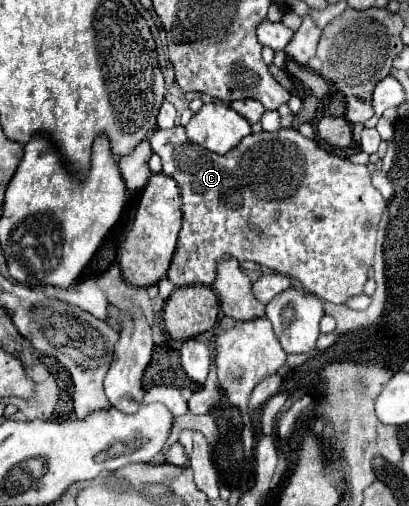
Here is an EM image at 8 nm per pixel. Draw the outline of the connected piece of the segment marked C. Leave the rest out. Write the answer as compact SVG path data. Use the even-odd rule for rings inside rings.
M181 126L155 130L149 136L149 142L153 152L163 160L163 174L177 182L183 198L183 226L167 272L173 286L211 286L215 278L215 262L223 254L231 254L239 262L257 262L265 268L287 274L301 282L307 292L333 304L345 304L349 298L363 292L369 270L373 268L377 226L387 208L387 202L371 184L367 166L329 154L319 148L315 140L301 136L295 128L249 134L237 144L237 148L223 156L193 144Z

